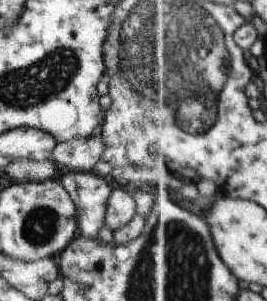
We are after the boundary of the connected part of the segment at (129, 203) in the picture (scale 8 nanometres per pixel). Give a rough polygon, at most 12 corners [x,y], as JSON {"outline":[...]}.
{"outline":[[112,189],[104,224],[112,231],[136,215],[127,190]]}

